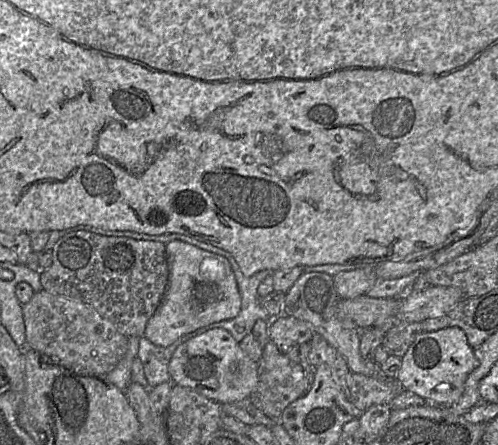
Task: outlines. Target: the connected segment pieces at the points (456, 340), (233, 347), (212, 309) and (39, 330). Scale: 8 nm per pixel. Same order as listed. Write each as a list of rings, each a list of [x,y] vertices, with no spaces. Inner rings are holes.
[[[452,326],[435,332],[421,332],[401,359],[402,364],[396,377],[401,389],[438,406],[449,406],[460,398],[468,375],[478,365],[464,331]]]
[[[223,328],[209,329],[179,345],[169,361],[168,371],[173,384],[188,387],[221,404],[249,397],[259,379],[259,364],[251,360]]]
[[[181,240],[165,245],[168,283],[160,305],[148,320],[144,337],[156,346],[167,347],[181,336],[215,322],[235,318],[241,310],[241,295],[235,275],[226,258]]]
[[[44,289],[22,305],[26,346],[81,376],[107,375],[124,357],[128,337],[93,307]]]

